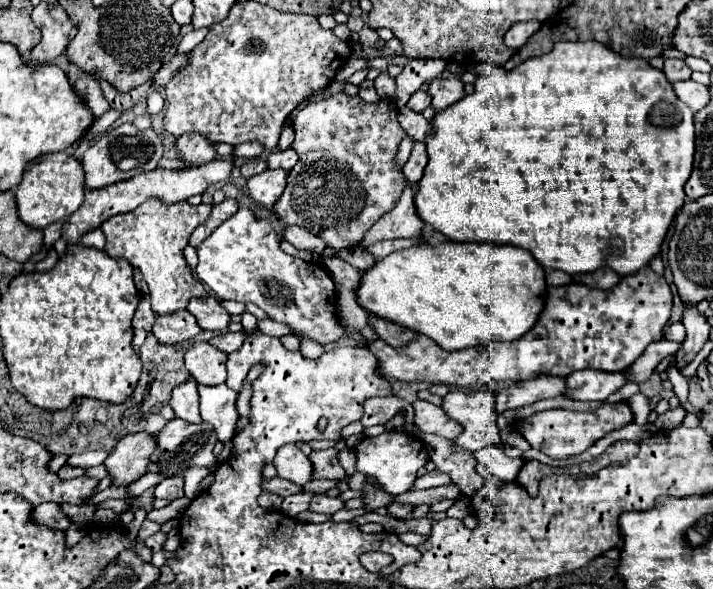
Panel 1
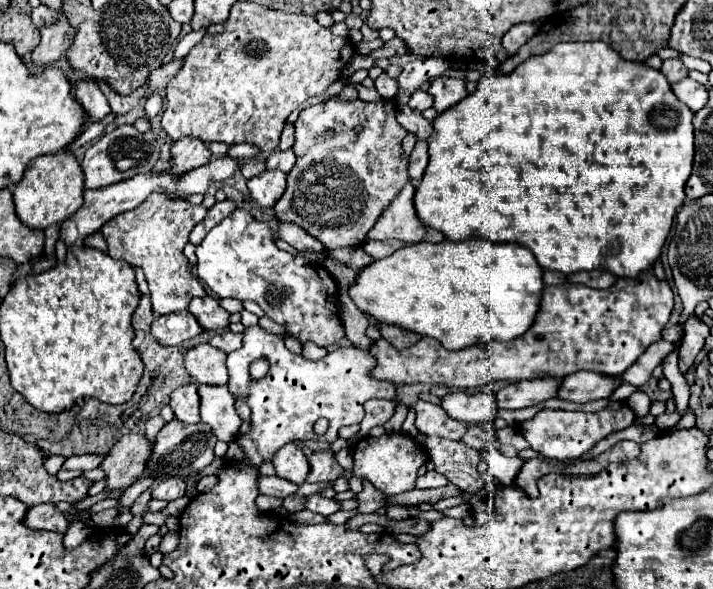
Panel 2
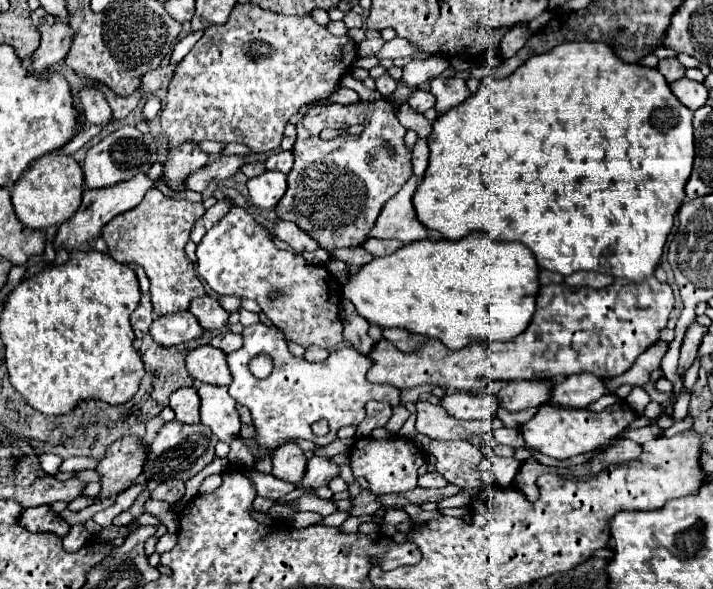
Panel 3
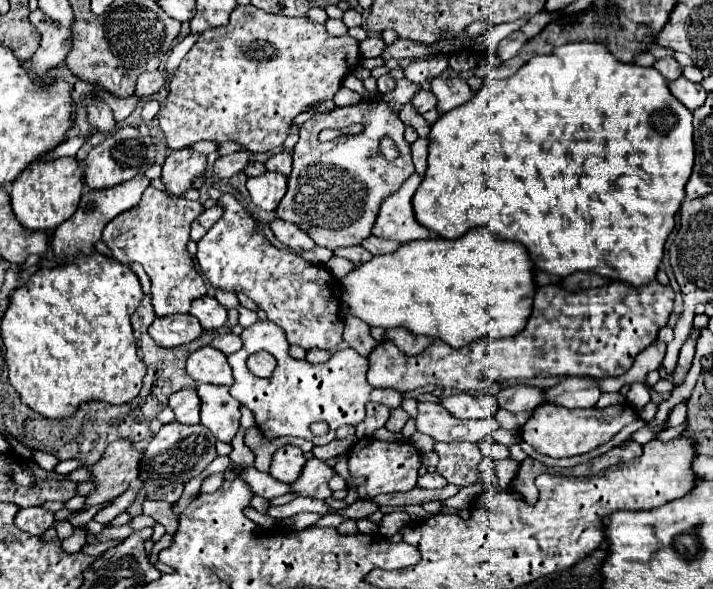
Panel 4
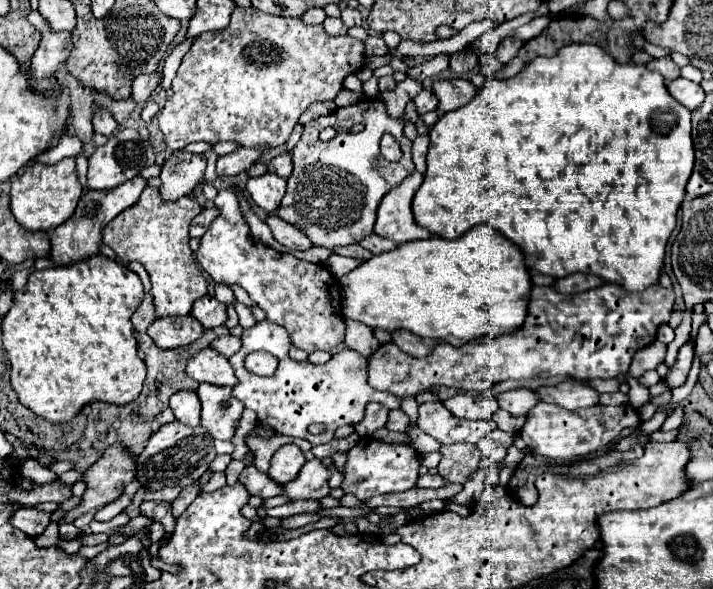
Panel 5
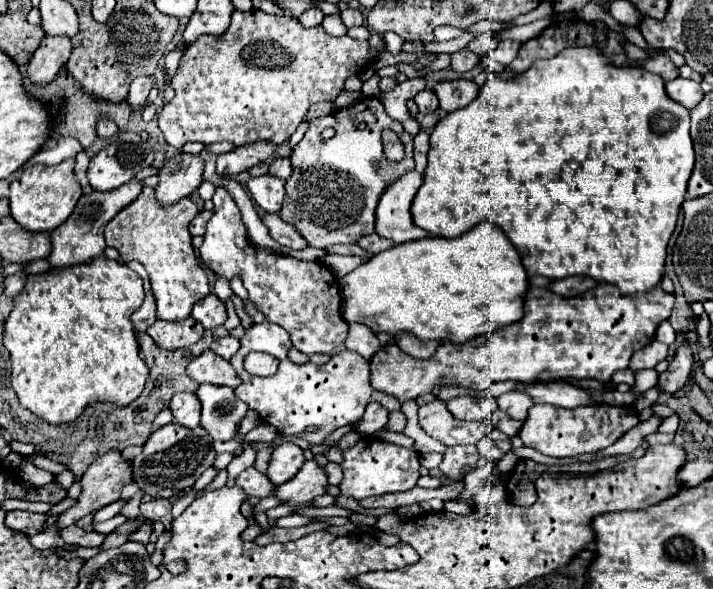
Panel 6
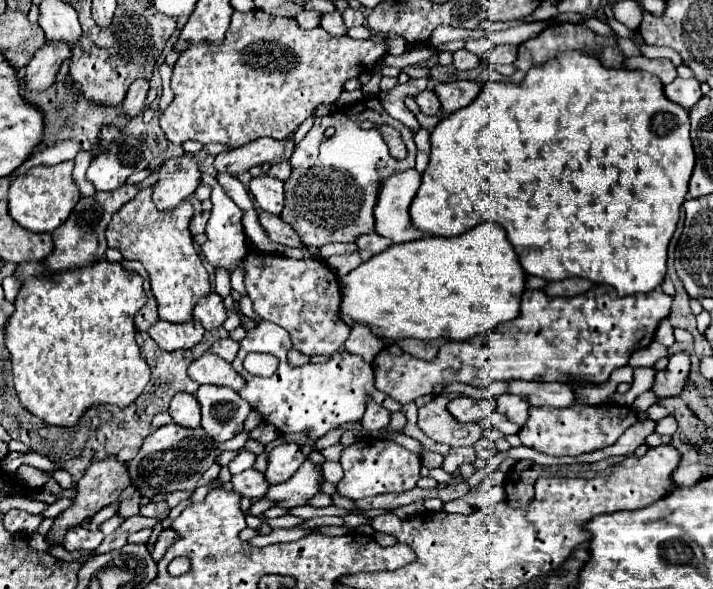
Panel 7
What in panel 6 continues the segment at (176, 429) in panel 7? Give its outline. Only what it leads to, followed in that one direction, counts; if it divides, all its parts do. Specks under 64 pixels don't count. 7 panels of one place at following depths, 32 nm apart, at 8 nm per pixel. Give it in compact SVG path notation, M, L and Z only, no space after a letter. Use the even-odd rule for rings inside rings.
M166 424L150 434L150 438L144 444L142 454L138 454L132 460L132 472L134 482L140 486L146 494L158 494L164 488L176 488L186 490L196 484L196 480L202 476L202 472L212 466L216 458L216 450L212 446L210 434L202 426L186 428L180 424Z

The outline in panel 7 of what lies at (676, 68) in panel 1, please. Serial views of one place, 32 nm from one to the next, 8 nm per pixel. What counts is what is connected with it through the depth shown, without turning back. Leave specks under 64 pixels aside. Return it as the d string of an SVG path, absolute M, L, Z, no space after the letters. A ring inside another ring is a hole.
M640 56L640 58L628 58L626 68L638 68L638 70L646 70L650 74L656 74L664 84L672 82L676 78L676 66L668 60L668 58L658 58L658 60L650 60L646 56Z

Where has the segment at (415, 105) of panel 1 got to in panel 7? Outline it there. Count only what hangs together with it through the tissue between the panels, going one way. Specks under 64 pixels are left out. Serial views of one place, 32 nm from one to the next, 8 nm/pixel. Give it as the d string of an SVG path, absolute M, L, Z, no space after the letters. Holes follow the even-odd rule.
M422 90L416 96L416 104L420 106L420 112L424 114L440 114L440 102L432 90Z

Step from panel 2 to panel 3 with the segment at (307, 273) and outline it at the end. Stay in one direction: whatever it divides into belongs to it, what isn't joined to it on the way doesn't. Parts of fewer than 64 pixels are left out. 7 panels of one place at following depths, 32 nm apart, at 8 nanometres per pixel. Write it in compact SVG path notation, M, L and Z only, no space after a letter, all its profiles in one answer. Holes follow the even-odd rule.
M232 206L230 212L206 232L202 242L196 248L198 276L216 292L224 296L236 298L252 298L260 304L264 314L282 328L286 340L298 342L300 346L320 346L320 348L334 348L342 342L342 320L338 314L340 302L340 284L338 280L324 268L306 262L302 256L286 250L278 250L270 240L270 230L264 224L258 224L244 208Z

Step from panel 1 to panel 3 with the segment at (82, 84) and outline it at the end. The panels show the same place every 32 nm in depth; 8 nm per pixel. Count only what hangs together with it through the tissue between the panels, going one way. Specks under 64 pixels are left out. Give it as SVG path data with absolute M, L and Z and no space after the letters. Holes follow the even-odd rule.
M86 86L78 92L80 98L80 106L84 110L84 116L90 124L100 124L100 126L108 126L112 122L112 110L104 98L104 94L94 88L94 86Z

